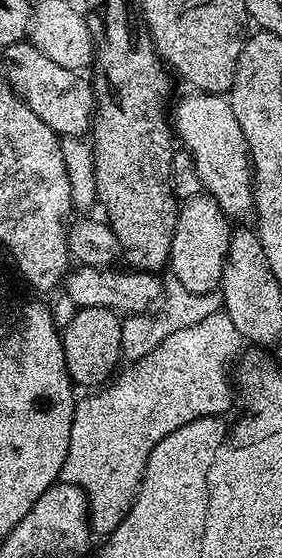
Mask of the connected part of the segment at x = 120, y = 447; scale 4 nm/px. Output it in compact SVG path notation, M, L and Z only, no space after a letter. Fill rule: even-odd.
M219 311L190 327L174 331L148 355L129 362L125 366L127 369L123 368L105 387L91 392L94 393L91 397L83 401L81 398L75 404L68 455L64 455L64 467L60 467L58 481L63 485L75 485L86 492L90 528L95 534L108 535L124 523L124 517L138 497L148 455L152 455L152 447L156 447L164 435L172 435L176 427L184 427L184 423L192 423L192 419L226 415L230 409L230 393L232 397L232 362L243 349L244 338L240 331L236 331L225 311Z

